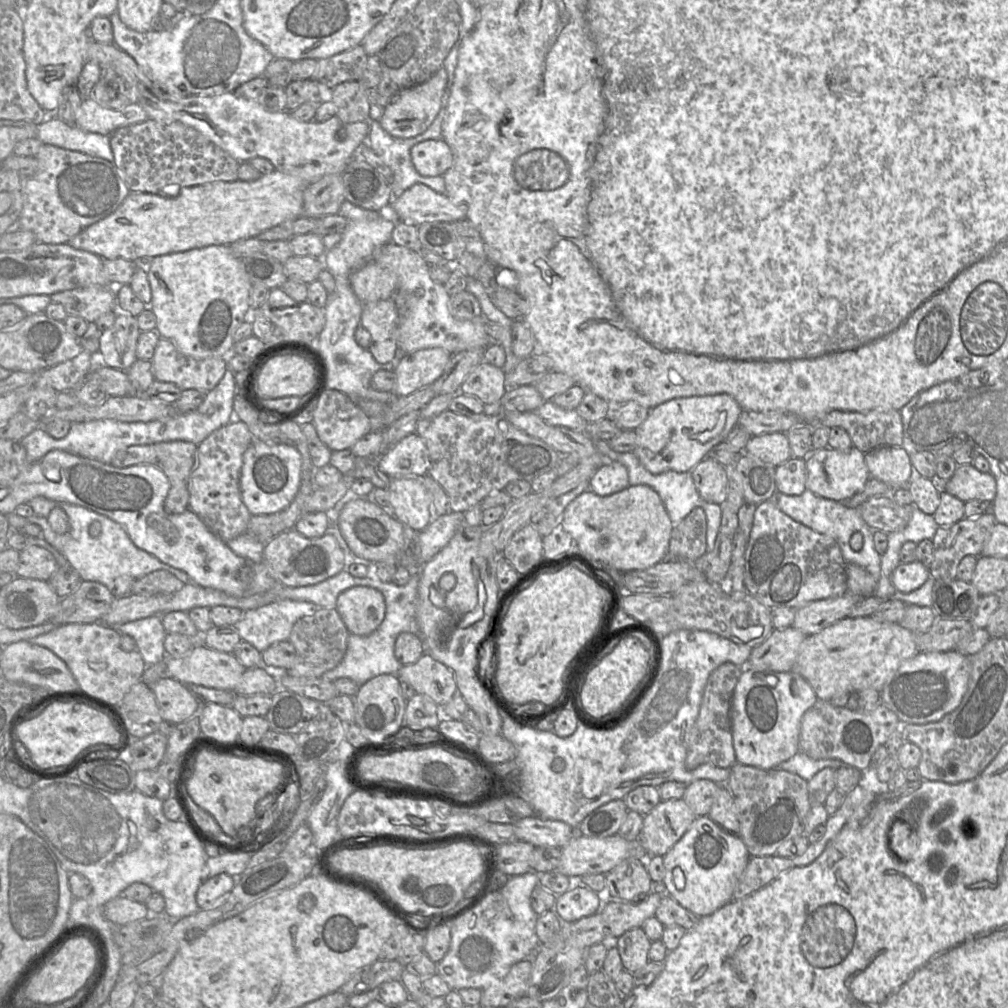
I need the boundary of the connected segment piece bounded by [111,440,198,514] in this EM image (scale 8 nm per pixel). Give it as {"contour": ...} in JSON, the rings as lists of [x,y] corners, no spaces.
{"contour":[[[186,441],[160,442],[151,445],[129,446],[116,453],[111,465],[124,468],[132,465],[150,464],[160,469],[170,483],[169,493],[164,503],[164,509],[169,514],[179,514],[189,509],[190,479],[198,466],[198,446]]]}

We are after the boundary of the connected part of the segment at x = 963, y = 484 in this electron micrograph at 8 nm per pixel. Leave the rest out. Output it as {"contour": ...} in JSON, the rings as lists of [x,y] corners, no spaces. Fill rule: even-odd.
{"contour":[[[972,464],[958,465],[954,475],[944,483],[943,490],[963,502],[982,500],[992,503],[996,496],[996,480],[990,472],[981,472]]]}

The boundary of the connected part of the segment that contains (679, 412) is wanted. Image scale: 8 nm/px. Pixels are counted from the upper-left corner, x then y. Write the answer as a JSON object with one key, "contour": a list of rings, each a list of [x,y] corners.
{"contour":[[[727,393],[670,399],[653,407],[645,421],[634,430],[637,440],[633,452],[641,464],[653,474],[666,471],[691,472],[715,445],[725,441],[730,431],[738,425],[741,412],[741,406]]]}

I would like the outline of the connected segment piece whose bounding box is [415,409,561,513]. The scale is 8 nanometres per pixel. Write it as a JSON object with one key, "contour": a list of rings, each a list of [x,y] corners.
{"contour":[[[495,409],[472,417],[446,410],[432,418],[420,418],[415,432],[423,438],[429,453],[427,474],[443,487],[454,512],[465,513],[512,481],[531,482],[554,468],[561,456],[541,439],[515,427]]]}

